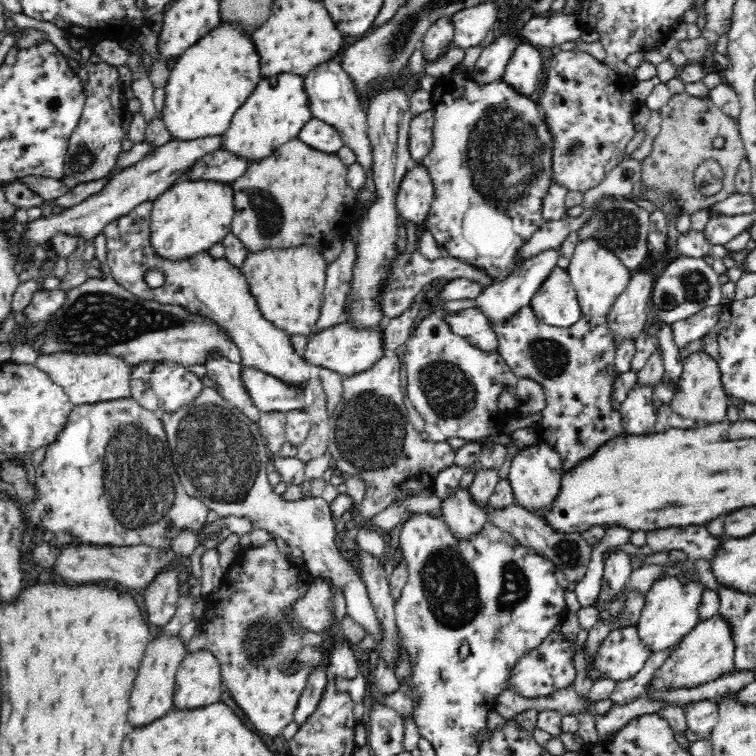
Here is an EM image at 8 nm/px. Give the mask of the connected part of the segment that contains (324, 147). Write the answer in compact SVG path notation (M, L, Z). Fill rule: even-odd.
M316 117L309 120L298 138L306 142L306 144L312 145L312 148L327 153L336 153L337 150L340 150L345 145L343 137L340 136L334 126Z

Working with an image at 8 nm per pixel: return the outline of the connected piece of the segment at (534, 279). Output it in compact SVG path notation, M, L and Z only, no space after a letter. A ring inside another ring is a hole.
M546 249L532 258L522 261L504 280L496 281L483 290L482 294L476 298L474 306L480 308L484 315L490 319L490 324L496 321L503 321L512 313L518 312L524 305L531 305L534 294L538 292L542 284L547 280L552 270L558 266L558 254L556 249Z

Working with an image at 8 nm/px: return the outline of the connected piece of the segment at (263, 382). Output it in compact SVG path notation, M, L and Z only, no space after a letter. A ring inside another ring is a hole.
M255 367L242 368L242 381L256 407L262 411L290 412L308 408L308 382L288 383Z

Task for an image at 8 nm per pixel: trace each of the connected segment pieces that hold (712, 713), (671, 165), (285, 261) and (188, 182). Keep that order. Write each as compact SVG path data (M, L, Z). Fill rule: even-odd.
M700 700L684 708L687 728L696 733L700 739L711 738L718 722L717 703Z
M686 92L671 94L659 112L662 117L660 135L656 138L652 154L640 161L642 168L640 193L645 204L650 208L660 208L668 221L676 222L674 218L680 213L692 215L700 209L708 210L714 203L735 192L736 171L744 158L747 158L746 149L739 132L739 119L724 113L709 95L696 97ZM718 137L725 139L722 149L713 146L714 139ZM710 159L722 166L724 184L720 192L704 196L696 188L694 174L704 160Z
M301 244L248 251L240 267L262 315L286 329L290 336L298 334L308 338L323 305L328 265L324 248Z
M182 179L153 200L150 219L150 239L156 251L166 259L181 259L197 252L210 250L215 242L222 241L231 231L235 214L234 188L232 184L210 179Z

